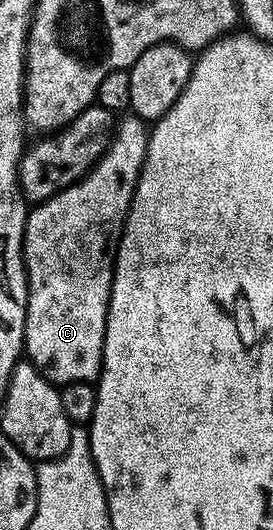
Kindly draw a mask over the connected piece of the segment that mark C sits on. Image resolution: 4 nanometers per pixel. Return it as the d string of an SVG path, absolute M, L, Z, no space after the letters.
M135 116L124 117L128 118L122 119L121 122L119 119L115 123L114 137L108 143L108 149L104 151L104 155L96 161L96 165L84 177L79 178L73 186L68 186L65 190L60 190L54 196L50 196L46 201L33 205L29 209L28 219L26 220L26 228L24 229L24 270L28 274L28 303L26 304L26 324L24 325L24 354L27 361L33 362L38 368L38 372L42 372L42 376L46 376L60 388L75 382L95 383L100 377L100 369L104 363L106 316L108 315L108 305L110 304L112 273L116 267L116 249L120 243L120 237L124 231L124 222L128 219L128 209L140 179L150 133L145 119Z

